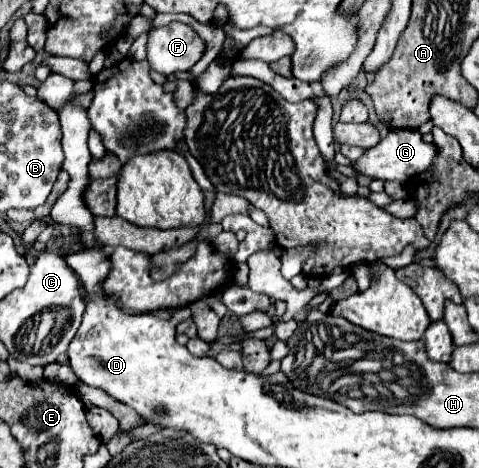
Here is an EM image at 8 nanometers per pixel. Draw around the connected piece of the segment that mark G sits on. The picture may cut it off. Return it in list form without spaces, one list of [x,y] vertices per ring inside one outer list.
[[[390,131],[376,147],[368,149],[358,161],[354,161],[354,167],[372,179],[382,179],[382,181],[408,181],[410,177],[426,171],[438,155],[438,147],[434,143],[426,143],[418,131]]]

